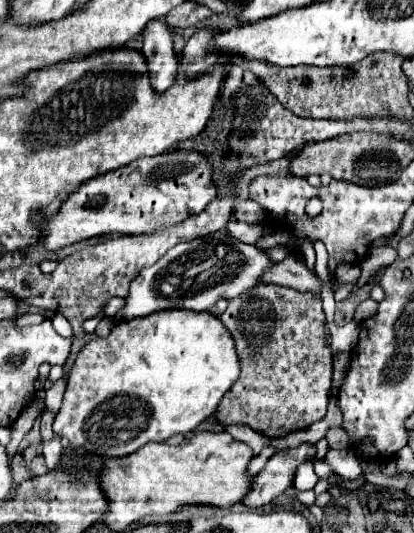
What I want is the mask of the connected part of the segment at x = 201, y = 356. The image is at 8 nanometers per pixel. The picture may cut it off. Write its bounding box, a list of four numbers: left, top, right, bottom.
[54,311,240,457]

